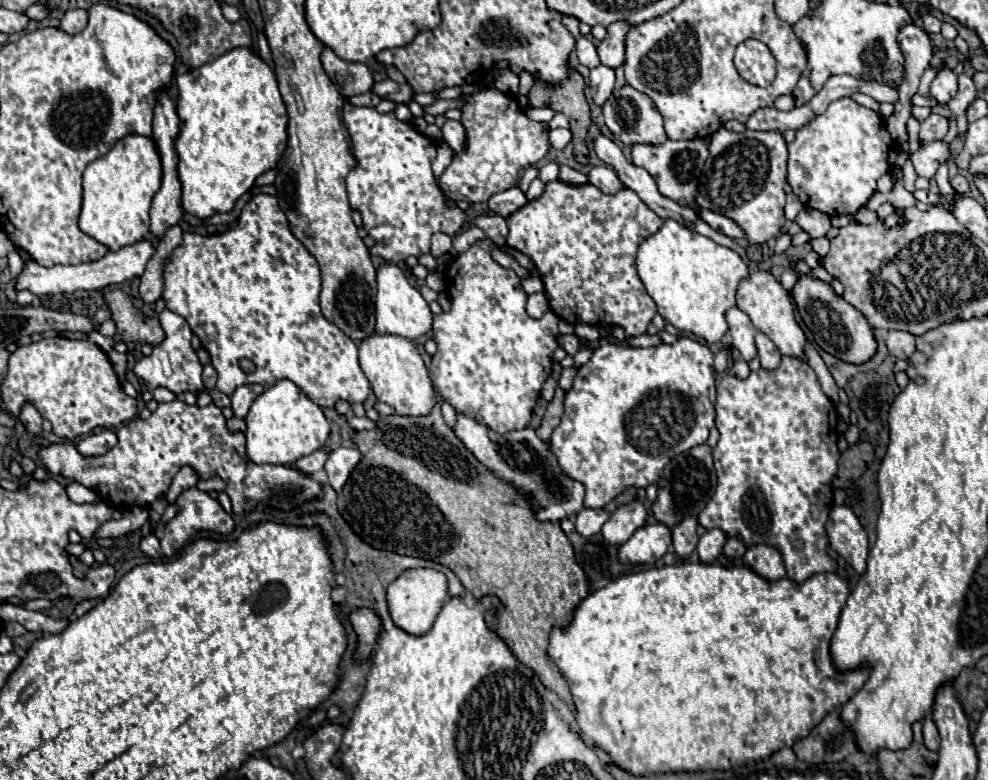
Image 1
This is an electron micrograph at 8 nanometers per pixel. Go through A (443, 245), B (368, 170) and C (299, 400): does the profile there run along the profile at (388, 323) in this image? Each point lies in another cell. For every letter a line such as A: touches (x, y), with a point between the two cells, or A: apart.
A: apart
B: touches (392, 262)
C: apart

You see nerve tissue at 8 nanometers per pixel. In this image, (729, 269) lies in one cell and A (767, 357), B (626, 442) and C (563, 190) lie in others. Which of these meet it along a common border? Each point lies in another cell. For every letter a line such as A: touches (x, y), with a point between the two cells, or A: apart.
A: touches (755, 344)
B: touches (689, 334)
C: touches (637, 269)

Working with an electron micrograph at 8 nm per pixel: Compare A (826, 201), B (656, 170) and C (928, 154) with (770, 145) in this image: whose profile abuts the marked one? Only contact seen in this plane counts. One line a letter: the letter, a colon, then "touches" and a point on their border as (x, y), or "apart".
A: touches (786, 161)
B: touches (700, 176)
C: apart

